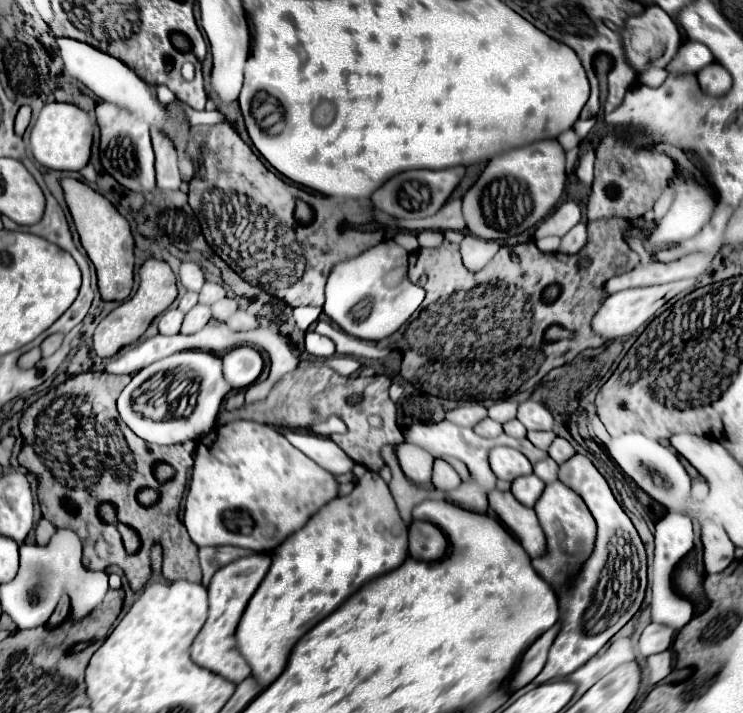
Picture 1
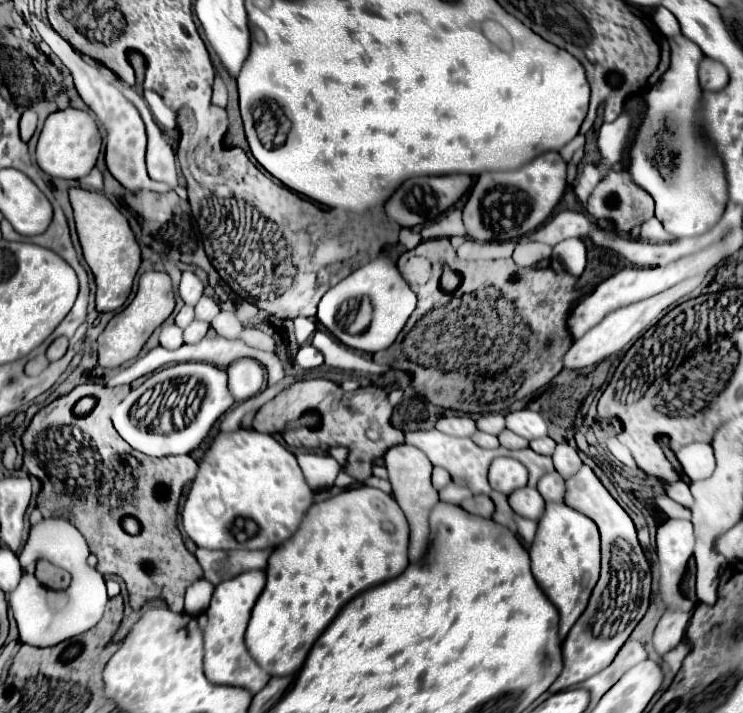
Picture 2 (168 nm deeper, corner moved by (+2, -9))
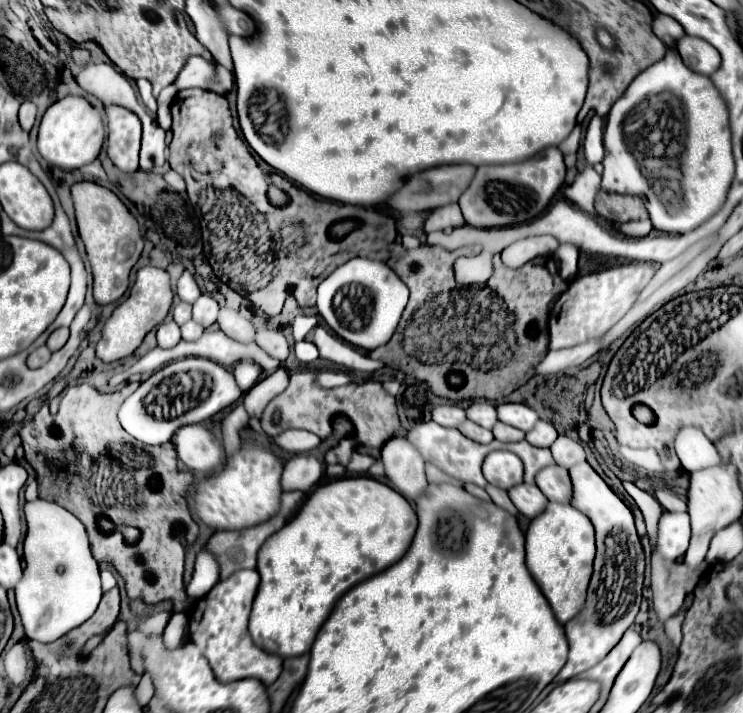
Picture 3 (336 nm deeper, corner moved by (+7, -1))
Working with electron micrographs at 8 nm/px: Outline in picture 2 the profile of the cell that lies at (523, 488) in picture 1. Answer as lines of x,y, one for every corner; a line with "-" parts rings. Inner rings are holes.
523,487
523,489
513,491
509,495
509,505
517,515
525,519
533,519
533,521
537,521
545,511
545,501
541,493
533,487

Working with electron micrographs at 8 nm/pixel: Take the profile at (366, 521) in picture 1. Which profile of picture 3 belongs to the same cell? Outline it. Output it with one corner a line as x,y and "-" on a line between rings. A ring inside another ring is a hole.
344,477
318,485
298,515
268,537
258,551
260,587
248,623
254,643
282,657
310,651
334,603
358,581
402,559
416,527
418,519
412,505
398,491
372,477

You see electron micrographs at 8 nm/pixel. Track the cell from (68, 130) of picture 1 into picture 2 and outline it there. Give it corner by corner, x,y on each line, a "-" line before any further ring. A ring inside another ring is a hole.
69,107
65,111
55,111
47,117
37,141
35,161
49,177
81,179
95,167
99,151
101,151
101,135
95,119
85,111

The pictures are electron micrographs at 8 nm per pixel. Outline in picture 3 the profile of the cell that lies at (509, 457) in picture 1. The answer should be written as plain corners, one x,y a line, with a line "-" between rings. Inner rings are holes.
492,451
482,465
482,473
490,485
500,489
510,489
522,483
524,467
518,455
512,451

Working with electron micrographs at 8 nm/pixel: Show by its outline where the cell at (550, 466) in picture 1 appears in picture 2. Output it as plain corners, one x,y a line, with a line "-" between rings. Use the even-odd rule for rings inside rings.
553,471
553,473
547,473
547,475
543,475
539,479
537,489
539,489
539,493
543,495
545,501
561,503
563,501
563,493
565,493
565,481
563,481
561,475
557,475
557,471

